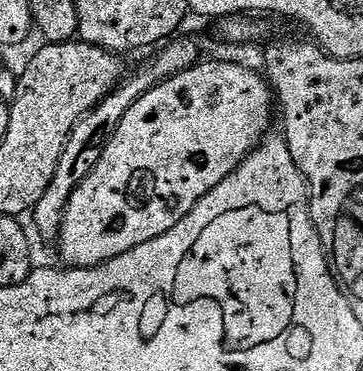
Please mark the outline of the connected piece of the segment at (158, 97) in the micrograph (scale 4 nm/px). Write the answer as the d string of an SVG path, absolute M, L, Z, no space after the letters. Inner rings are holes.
M199 61L184 73L174 75L171 79L165 79L164 82L157 83L151 91L144 93L144 97L140 97L140 101L136 101L136 105L132 105L132 109L128 109L128 113L124 113L124 121L120 121L116 133L112 133L100 161L96 161L92 173L88 173L86 180L72 193L72 197L64 209L62 227L58 231L56 240L58 251L62 254L63 261L61 260L61 262L66 267L95 267L104 261L112 261L116 257L120 257L120 253L128 253L128 249L136 249L136 245L144 245L144 241L152 241L156 237L168 233L168 229L172 229L180 221L184 221L184 217L188 217L188 213L192 213L194 206L204 197L208 197L212 193L212 189L216 189L220 185L220 181L231 178L234 170L249 157L250 152L262 142L267 134L262 122L270 115L269 109L265 107L268 91L263 80L259 79L248 68L241 67L238 63Z

